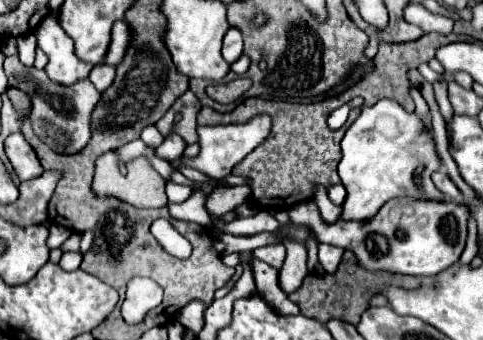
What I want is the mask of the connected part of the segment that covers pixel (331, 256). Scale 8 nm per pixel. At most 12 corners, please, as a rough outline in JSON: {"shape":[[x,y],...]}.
{"shape":[[319,244],[319,262],[325,272],[335,272],[343,248]]}

